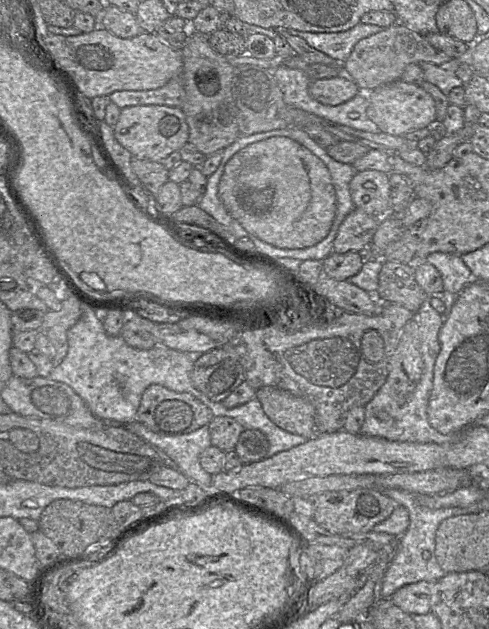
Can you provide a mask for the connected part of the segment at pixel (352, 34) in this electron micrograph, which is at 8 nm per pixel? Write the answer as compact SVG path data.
M359 22L354 27L333 33L303 32L295 29L287 29L292 36L297 36L306 43L326 55L345 62L351 54L354 46L362 39L367 38L383 30L382 27L373 24Z

